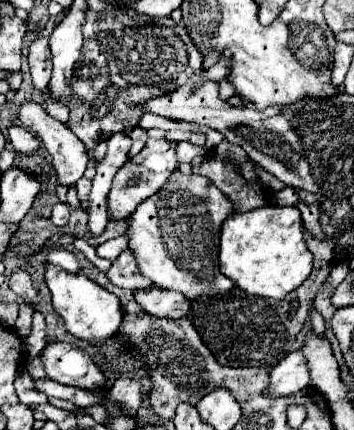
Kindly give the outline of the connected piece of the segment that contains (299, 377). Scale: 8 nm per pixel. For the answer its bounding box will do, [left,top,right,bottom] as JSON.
[266,350,310,396]

